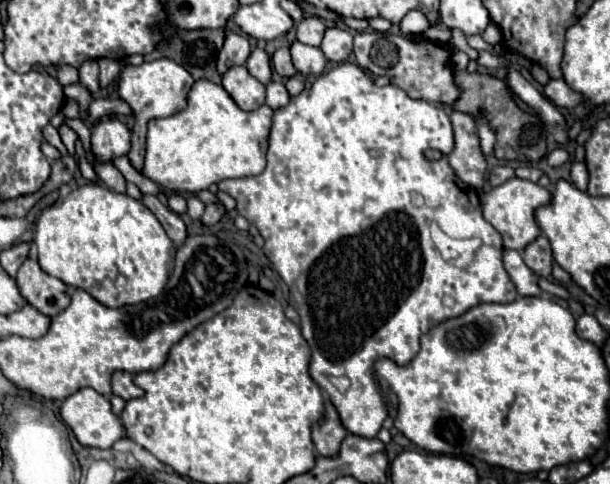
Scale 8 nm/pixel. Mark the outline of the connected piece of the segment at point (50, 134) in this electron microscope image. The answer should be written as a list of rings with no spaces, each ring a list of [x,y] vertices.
[[[48,124],[46,128],[44,128],[44,138],[46,138],[46,142],[50,142],[62,156],[66,156],[68,152],[66,152],[66,146],[62,144],[62,140],[60,140],[60,134],[58,134],[58,130],[52,126],[52,124]]]

